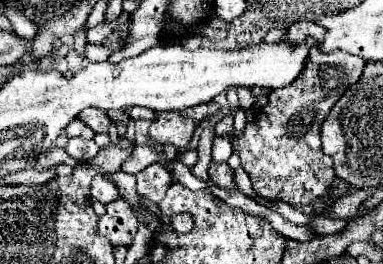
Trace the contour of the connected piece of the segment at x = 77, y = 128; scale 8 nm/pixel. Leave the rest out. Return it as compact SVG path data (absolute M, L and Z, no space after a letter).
M77 118L75 122L71 122L71 124L67 126L67 136L69 136L69 138L81 136L81 138L85 138L85 140L91 140L91 138L95 136L95 132L93 132L87 124L83 124L83 122Z

